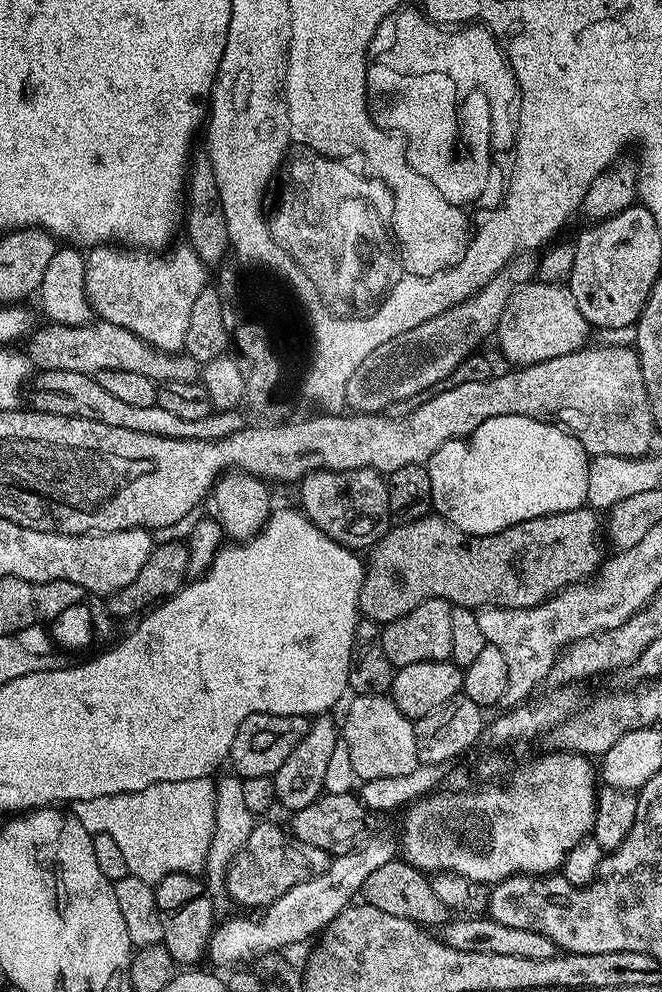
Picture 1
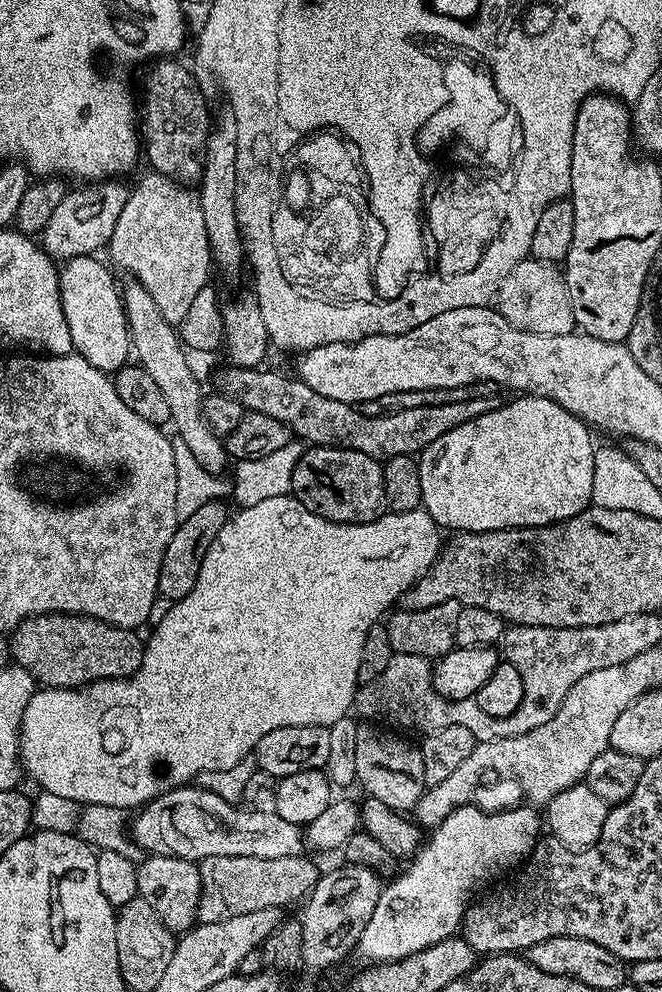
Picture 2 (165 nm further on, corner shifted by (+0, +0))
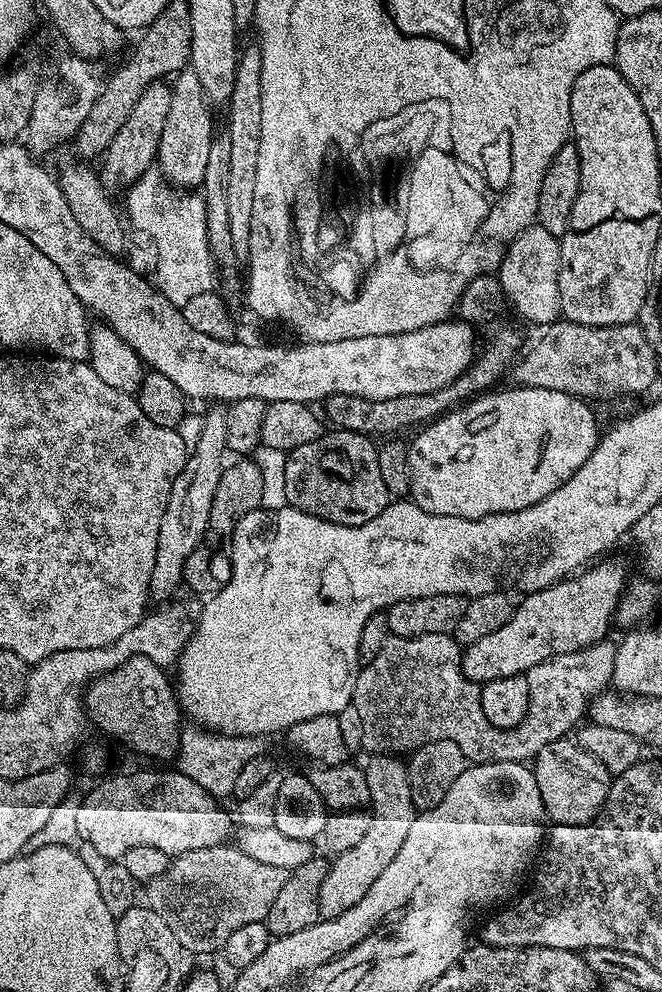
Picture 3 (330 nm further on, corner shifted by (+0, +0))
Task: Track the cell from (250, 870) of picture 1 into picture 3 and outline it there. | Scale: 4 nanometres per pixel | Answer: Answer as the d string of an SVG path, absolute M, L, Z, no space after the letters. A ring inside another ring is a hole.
M223 843L206 850L190 850L186 854L175 857L169 863L168 869L158 878L147 881L147 907L153 908L162 918L162 922L170 926L170 931L174 933L174 938L178 938L185 953L219 953L224 947L226 938L230 938L234 930L247 926L250 922L267 921L270 906L274 906L274 898L278 898L282 890L282 882L286 882L287 871L258 862L257 859L244 854L237 846L228 847L227 843Z

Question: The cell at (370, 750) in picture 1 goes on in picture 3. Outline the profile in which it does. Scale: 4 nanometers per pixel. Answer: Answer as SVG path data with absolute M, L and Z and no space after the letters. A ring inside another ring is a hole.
M369 755L367 760L368 764L363 765L363 770L366 786L370 786L370 827L358 846L346 850L346 854L335 857L329 863L316 903L319 915L324 918L340 916L362 902L370 886L378 882L382 870L386 870L386 866L398 858L398 850L402 850L402 842L406 842L406 834L410 834L410 826L418 814L410 798L407 763L395 755Z

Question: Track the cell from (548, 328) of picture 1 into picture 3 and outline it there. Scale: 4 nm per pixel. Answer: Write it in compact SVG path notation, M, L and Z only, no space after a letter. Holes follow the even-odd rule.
M539 226L527 228L506 250L504 261L498 269L498 279L507 303L516 307L516 312L532 324L547 326L561 319L560 295L558 294L558 270L560 269L560 241L550 230Z

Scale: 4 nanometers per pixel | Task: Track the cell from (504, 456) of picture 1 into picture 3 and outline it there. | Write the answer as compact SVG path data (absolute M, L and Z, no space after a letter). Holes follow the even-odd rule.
M515 386L489 390L424 428L408 444L410 499L430 514L477 520L490 514L517 512L542 502L584 465L596 448L596 416L579 396L558 390Z

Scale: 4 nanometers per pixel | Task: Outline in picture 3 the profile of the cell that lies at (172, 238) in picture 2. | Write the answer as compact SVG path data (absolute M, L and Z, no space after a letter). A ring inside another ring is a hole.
M181 70L175 73L171 85L170 110L166 113L166 126L162 126L162 138L158 142L155 163L158 168L160 164L161 174L170 183L184 188L180 190L196 190L206 174L206 162L210 155L210 142L214 135L213 109L204 97L198 74L191 70Z

